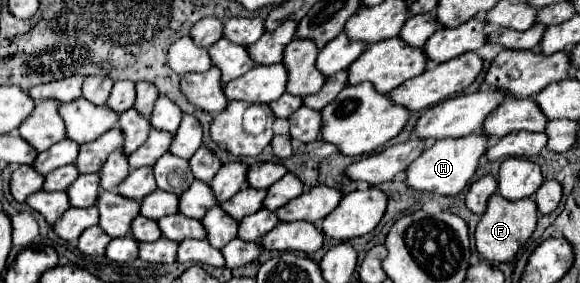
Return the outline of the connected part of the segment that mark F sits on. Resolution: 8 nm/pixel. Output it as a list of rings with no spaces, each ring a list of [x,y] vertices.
[[[491,195],[487,203],[487,211],[481,215],[481,221],[475,231],[477,251],[487,261],[505,263],[517,255],[517,251],[525,245],[525,241],[533,235],[537,225],[537,205],[533,199],[519,199],[507,201],[501,195]]]

